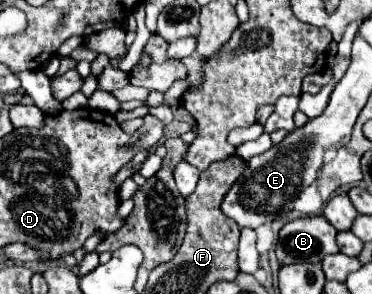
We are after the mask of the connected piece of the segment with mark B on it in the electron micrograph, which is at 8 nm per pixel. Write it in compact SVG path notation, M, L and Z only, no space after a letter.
M324 215L288 221L276 245L278 261L282 265L320 263L326 255L338 253L336 233Z

